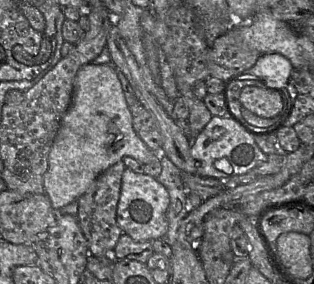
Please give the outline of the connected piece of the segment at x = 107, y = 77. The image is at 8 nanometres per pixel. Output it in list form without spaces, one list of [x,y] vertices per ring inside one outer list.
[[[86,64],[78,71],[72,102],[50,150],[44,193],[58,211],[77,201],[99,175],[124,157],[132,157],[145,165],[159,159],[160,153],[151,150],[135,132],[114,65]]]

